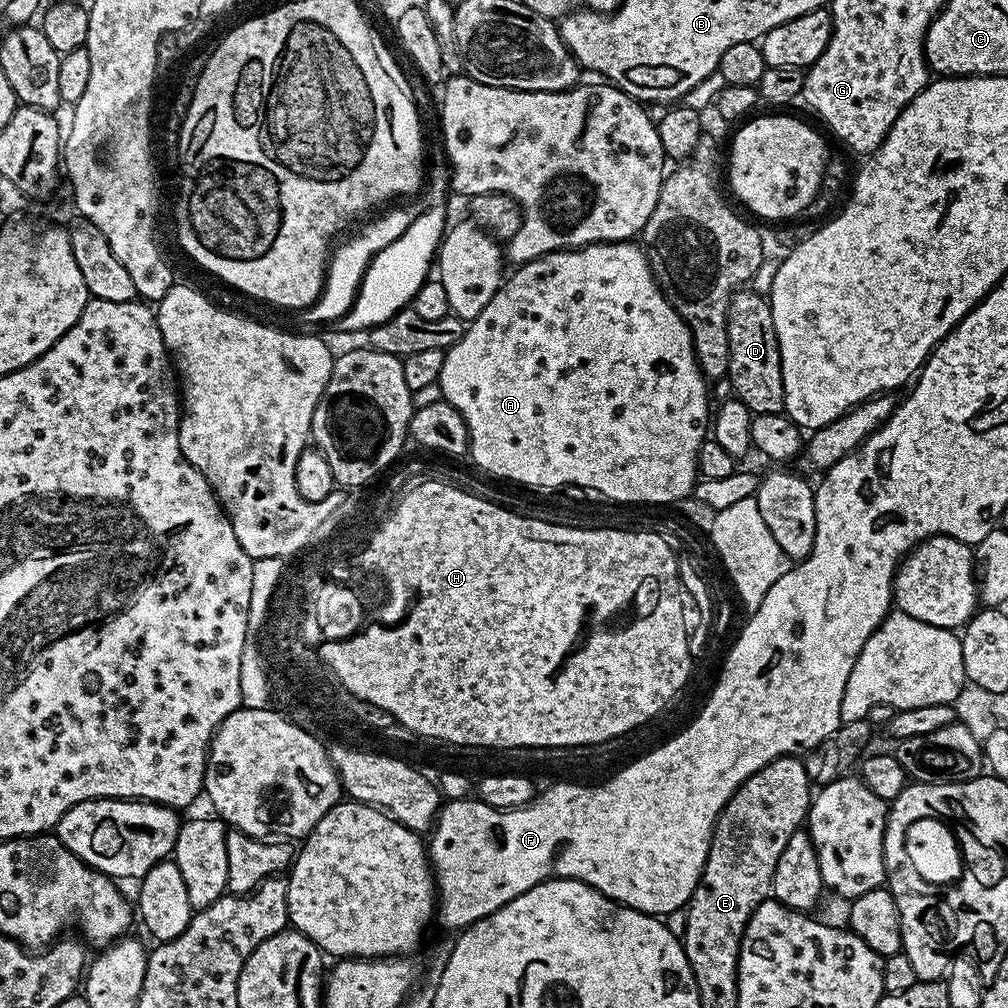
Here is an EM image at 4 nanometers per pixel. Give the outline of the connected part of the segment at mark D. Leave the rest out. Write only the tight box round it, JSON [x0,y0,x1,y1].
[726,290,784,416]

